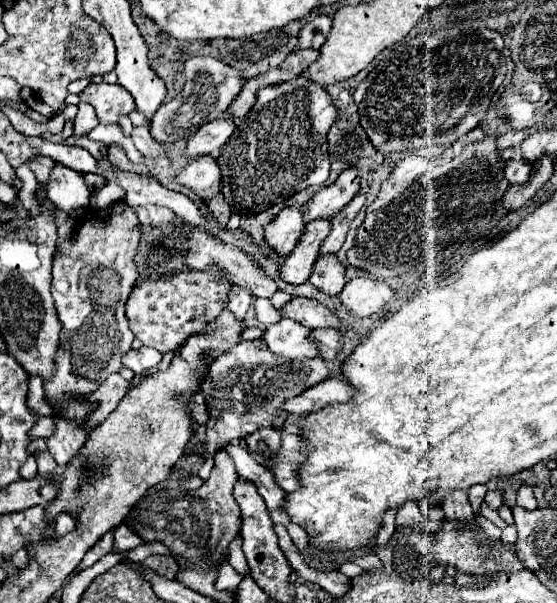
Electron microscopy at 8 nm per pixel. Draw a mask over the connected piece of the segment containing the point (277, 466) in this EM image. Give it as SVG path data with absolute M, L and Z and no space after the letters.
M297 433L283 435L277 455L267 461L267 469L273 473L275 483L283 491L295 491L295 487L299 487L295 469L301 461L305 461L305 453L305 445Z

